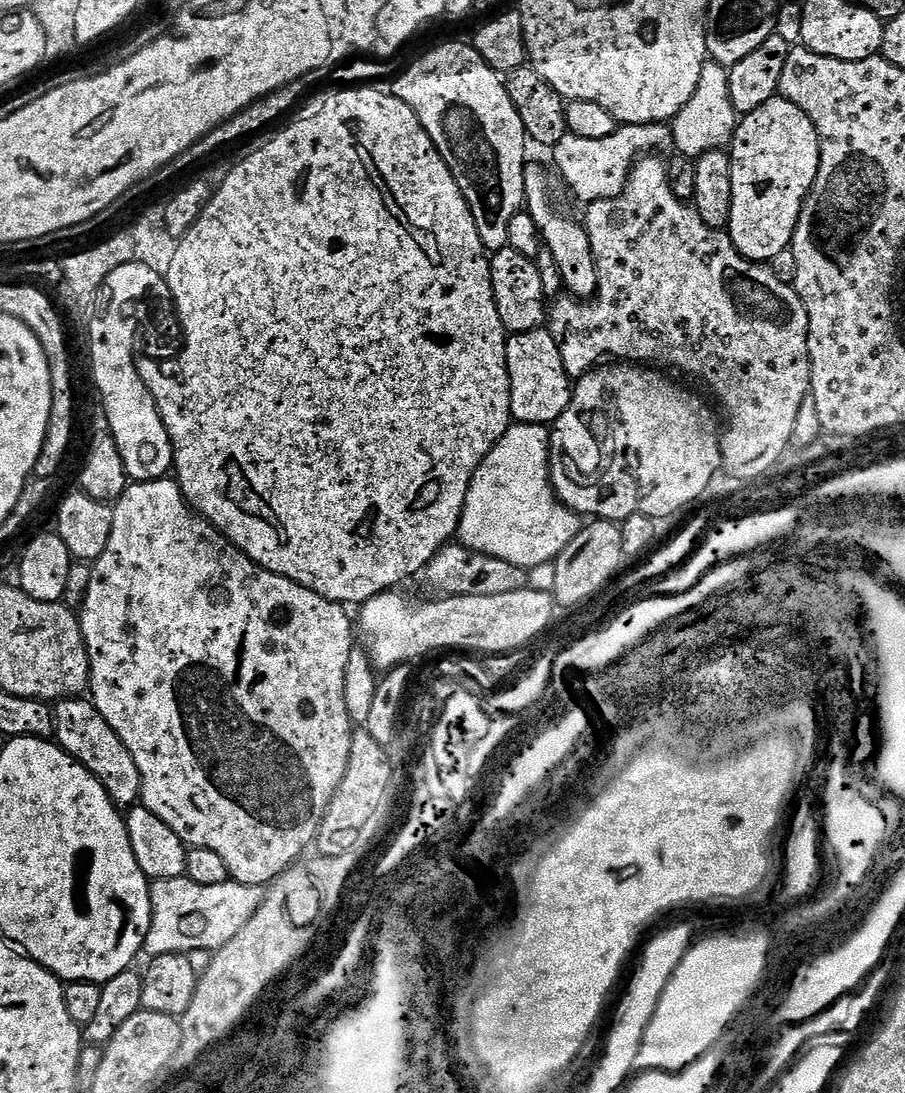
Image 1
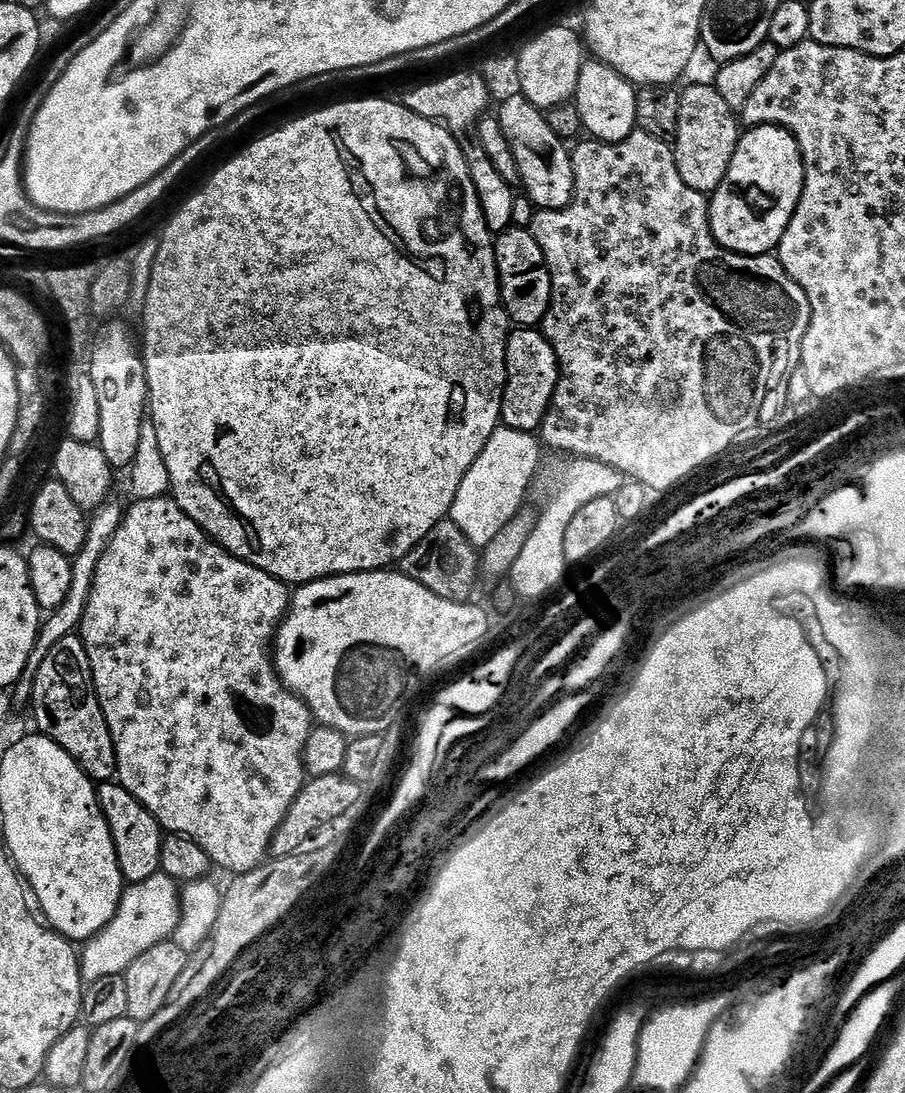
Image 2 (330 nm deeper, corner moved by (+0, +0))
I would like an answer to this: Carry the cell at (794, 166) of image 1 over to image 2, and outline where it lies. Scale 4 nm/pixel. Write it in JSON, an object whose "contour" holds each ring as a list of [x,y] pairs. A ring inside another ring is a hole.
{"contour":[[[774,124],[752,126],[741,135],[726,178],[710,196],[712,237],[743,256],[766,256],[779,249],[782,234],[804,189],[804,159],[798,142]]]}

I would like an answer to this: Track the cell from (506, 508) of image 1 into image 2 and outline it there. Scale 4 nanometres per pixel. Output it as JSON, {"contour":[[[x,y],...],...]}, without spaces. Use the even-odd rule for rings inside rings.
{"contour":[[[503,426],[497,427],[496,433],[488,439],[482,454],[478,454],[474,466],[470,466],[466,478],[462,478],[462,486],[458,486],[450,513],[450,518],[472,544],[488,544],[490,538],[495,538],[498,530],[502,530],[502,526],[525,507],[524,495],[540,464],[540,448],[541,441],[533,433]]]}

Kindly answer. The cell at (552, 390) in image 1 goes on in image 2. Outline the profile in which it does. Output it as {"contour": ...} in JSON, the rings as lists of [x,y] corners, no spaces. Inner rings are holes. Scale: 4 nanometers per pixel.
{"contour":[[[517,327],[508,337],[508,381],[500,411],[503,427],[535,433],[544,423],[544,415],[552,405],[552,395],[559,380],[560,363],[543,331]]]}

